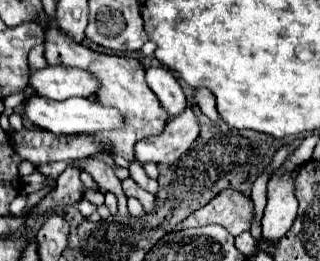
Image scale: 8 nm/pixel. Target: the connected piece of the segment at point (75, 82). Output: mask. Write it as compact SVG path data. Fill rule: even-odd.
M47 66L31 72L29 84L45 98L67 100L67 98L95 98L99 92L99 80L81 68Z

